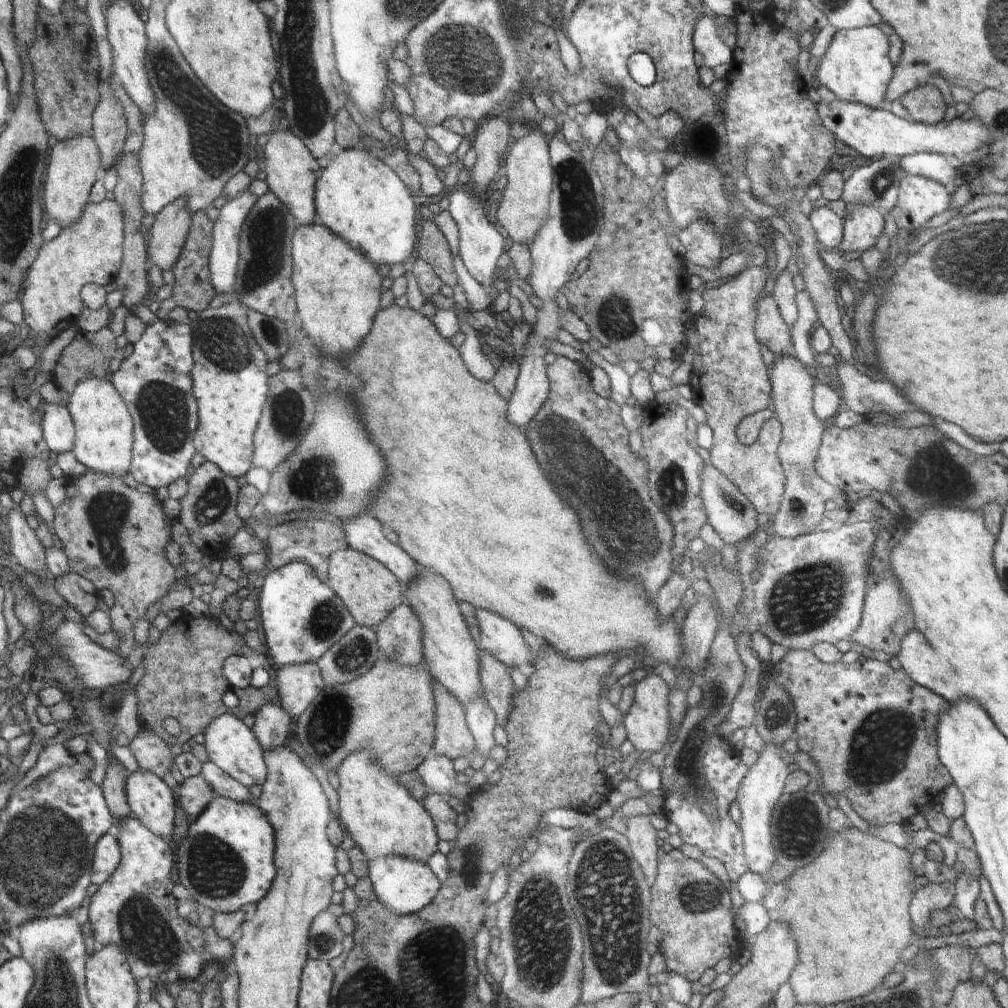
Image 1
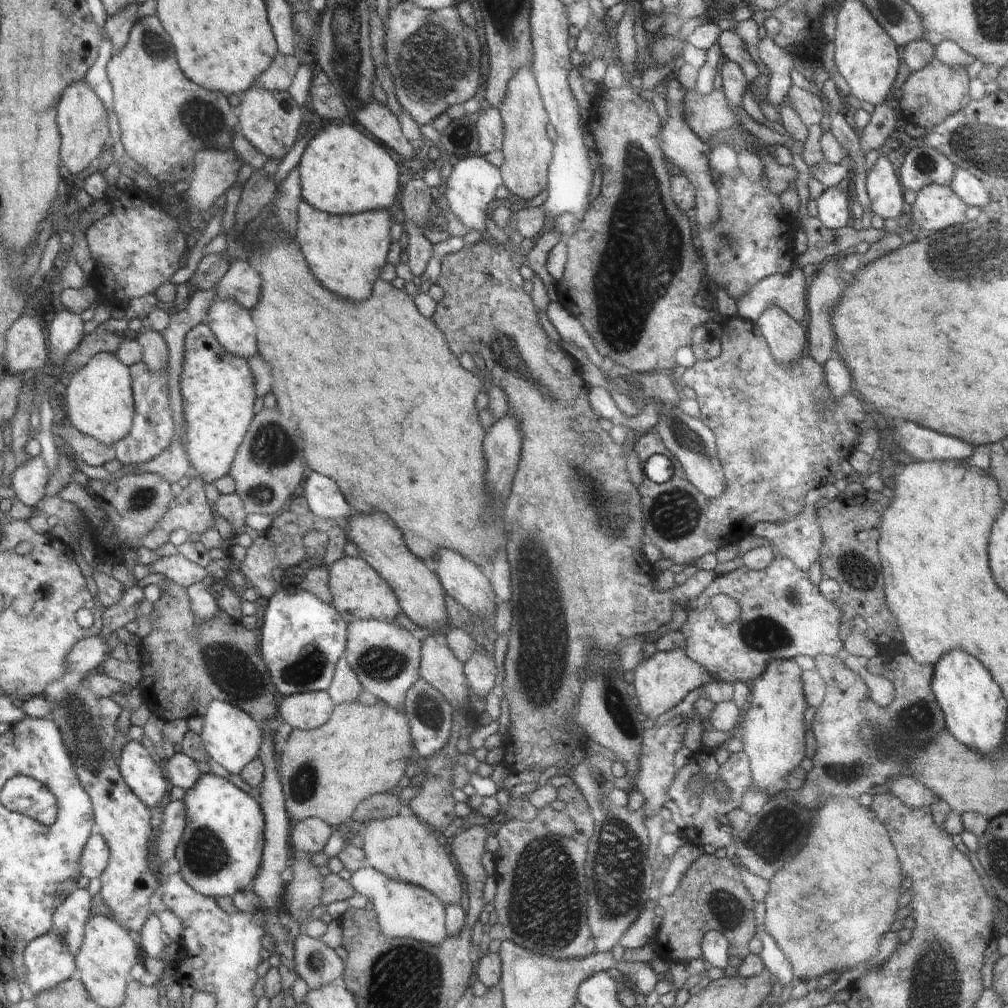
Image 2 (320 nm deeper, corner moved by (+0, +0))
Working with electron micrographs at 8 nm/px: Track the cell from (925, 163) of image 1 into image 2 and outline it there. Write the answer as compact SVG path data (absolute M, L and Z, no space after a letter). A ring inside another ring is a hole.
M955 168L950 188L958 198L970 206L986 206L990 202L990 190L984 181L970 171Z

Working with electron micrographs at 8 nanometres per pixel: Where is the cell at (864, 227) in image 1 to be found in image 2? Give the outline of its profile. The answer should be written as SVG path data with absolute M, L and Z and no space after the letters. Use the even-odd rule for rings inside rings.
M880 154L874 166L867 171L867 193L870 208L881 217L898 219L904 208L904 186L886 155Z

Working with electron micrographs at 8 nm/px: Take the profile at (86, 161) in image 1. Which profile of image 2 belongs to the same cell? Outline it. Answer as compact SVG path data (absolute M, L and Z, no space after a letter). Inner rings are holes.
M74 81L64 90L59 98L58 123L59 133L63 135L63 150L61 157L66 168L66 174L81 177L83 170L89 168L88 164L92 160L97 160L101 156L108 142L108 128L106 128L106 107L96 96L96 93L84 81Z

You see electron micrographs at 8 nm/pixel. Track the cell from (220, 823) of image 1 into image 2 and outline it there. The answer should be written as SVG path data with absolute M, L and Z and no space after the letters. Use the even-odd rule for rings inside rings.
M202 773L196 784L185 793L182 802L186 807L185 829L182 834L175 857L180 863L180 872L184 880L196 892L214 897L233 897L246 889L258 876L260 862L263 862L262 850L266 848L266 819L258 802L248 793L236 787L228 779L214 773Z

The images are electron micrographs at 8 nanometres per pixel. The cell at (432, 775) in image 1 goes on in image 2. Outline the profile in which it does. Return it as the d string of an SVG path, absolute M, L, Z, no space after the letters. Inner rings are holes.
M423 676L419 677L406 694L405 706L405 714L411 724L412 740L415 742L417 753L422 759L428 758L445 745L454 730L454 708L437 688L424 680Z

